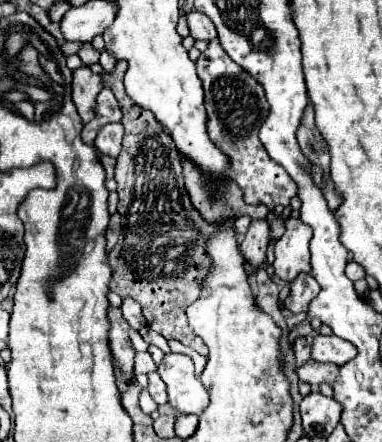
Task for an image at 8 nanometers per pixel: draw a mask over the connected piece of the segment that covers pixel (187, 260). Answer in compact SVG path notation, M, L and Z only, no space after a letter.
M117 61L111 73L101 73L103 85L109 87L119 101L123 111L121 123L125 127L123 149L115 167L119 193L117 211L121 213L123 231L117 245L109 253L109 263L113 267L111 291L123 299L135 299L143 309L149 329L161 333L163 337L177 339L201 355L207 355L207 347L187 323L185 309L199 297L197 285L211 263L205 255L205 239L215 229L191 205L183 183L181 155L169 133L153 117L153 113L141 109L127 97L123 89L125 69L125 61Z

